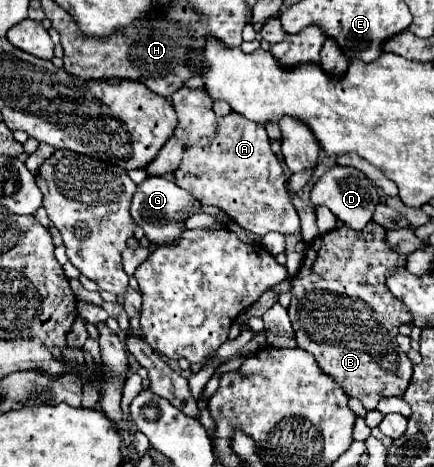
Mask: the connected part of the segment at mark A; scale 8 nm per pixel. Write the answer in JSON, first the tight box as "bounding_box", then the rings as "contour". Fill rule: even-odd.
{"bounding_box":[174,113,302,233],"contour":[[[230,113],[228,117],[218,119],[218,133],[212,143],[200,141],[198,145],[188,147],[174,175],[176,185],[192,193],[202,205],[220,207],[232,221],[250,233],[302,233],[300,217],[286,193],[282,165],[270,147],[266,129],[238,113]]]}

